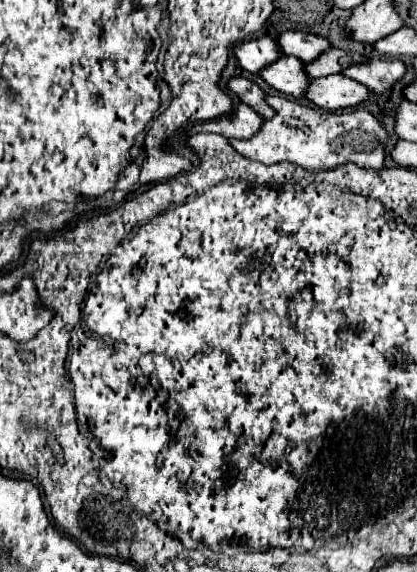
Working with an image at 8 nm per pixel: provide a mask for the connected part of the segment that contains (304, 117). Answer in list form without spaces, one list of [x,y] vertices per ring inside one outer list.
[[[266,97],[268,105],[276,109],[276,115],[268,119],[262,129],[248,141],[234,141],[230,145],[244,157],[260,161],[264,165],[274,165],[290,161],[304,167],[306,171],[328,171],[338,165],[356,163],[364,169],[382,169],[386,143],[390,139],[386,127],[370,111],[346,111],[332,113],[312,105],[300,105],[286,97]]]

